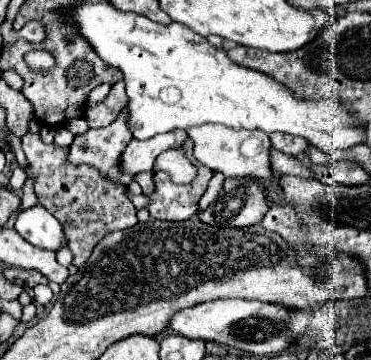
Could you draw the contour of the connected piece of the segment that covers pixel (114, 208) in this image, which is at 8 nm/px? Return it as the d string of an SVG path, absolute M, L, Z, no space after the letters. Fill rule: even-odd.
M27 133L21 141L23 141L23 153L27 157L25 173L27 177L35 179L33 191L39 199L39 205L49 209L63 225L65 235L69 239L69 249L73 253L75 267L81 267L89 259L93 247L107 233L111 233L113 229L115 231L129 229L137 223L135 207L125 195L127 187L103 179L99 171L89 165L69 163L67 161L69 147L57 147L55 143L47 145L35 133Z

